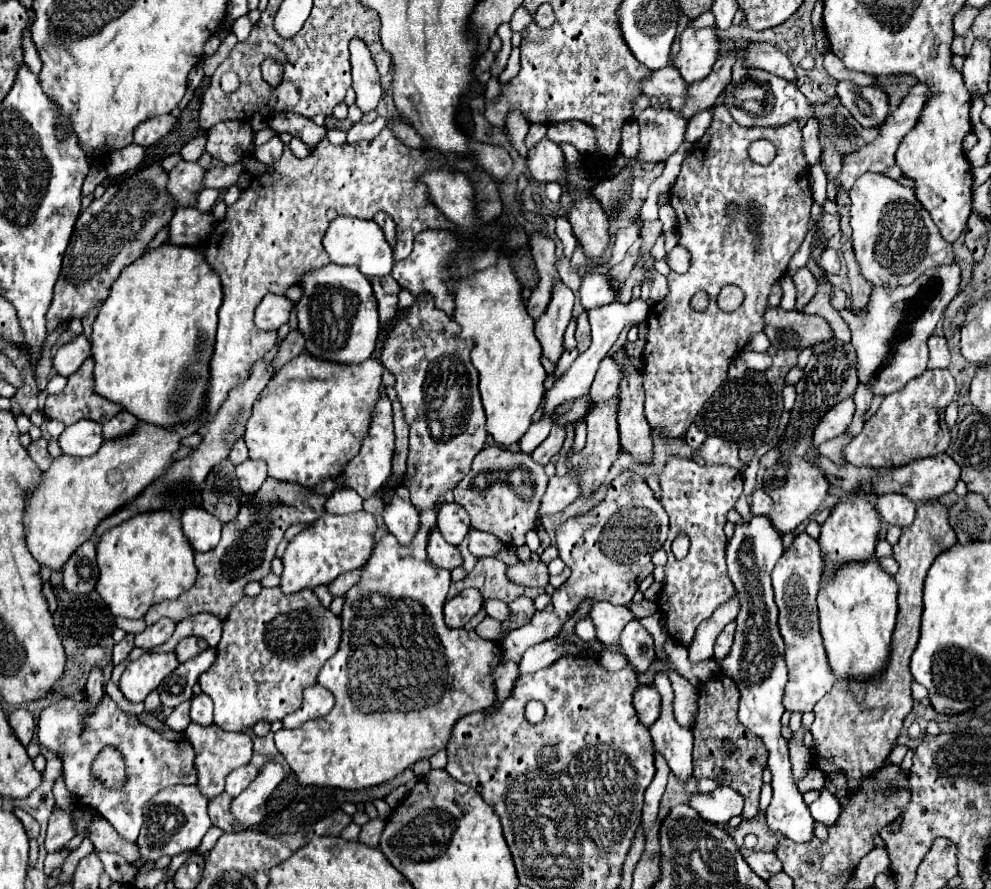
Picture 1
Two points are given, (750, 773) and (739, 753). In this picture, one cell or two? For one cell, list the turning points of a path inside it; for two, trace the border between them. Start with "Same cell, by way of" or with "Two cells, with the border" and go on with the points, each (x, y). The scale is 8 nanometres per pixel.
Same cell, by way of (742, 763)

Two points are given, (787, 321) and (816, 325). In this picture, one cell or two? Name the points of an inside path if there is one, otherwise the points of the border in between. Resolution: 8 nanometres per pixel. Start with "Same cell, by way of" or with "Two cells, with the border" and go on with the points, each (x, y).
Same cell, by way of (802, 328)

